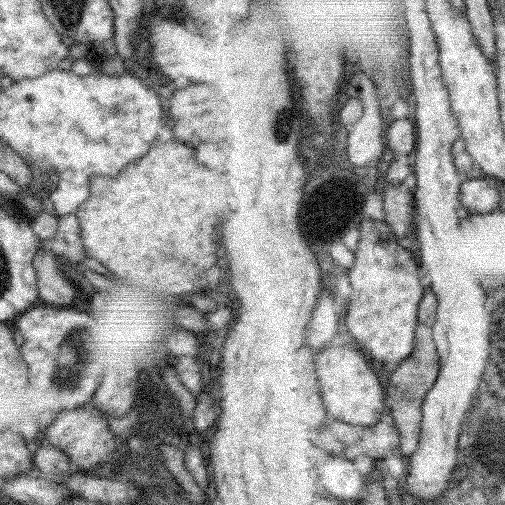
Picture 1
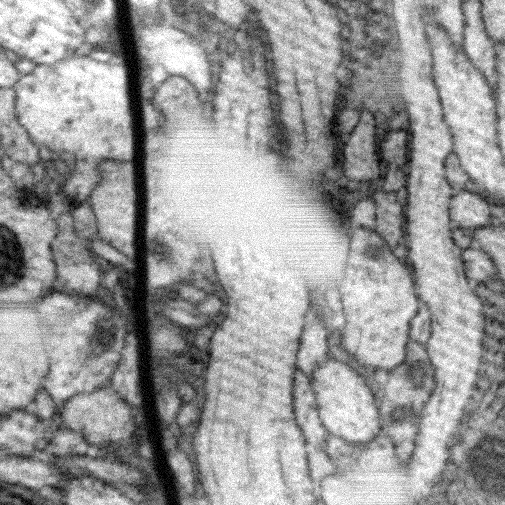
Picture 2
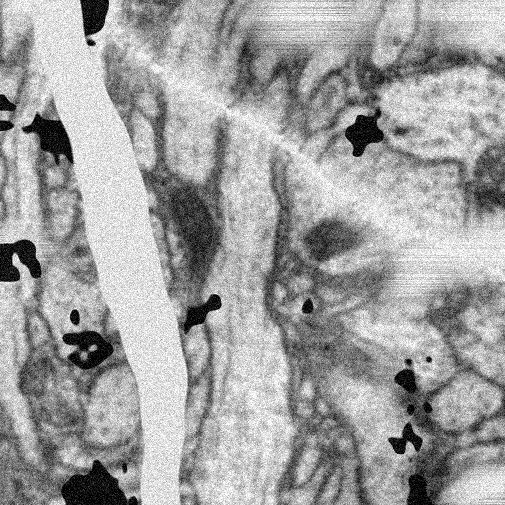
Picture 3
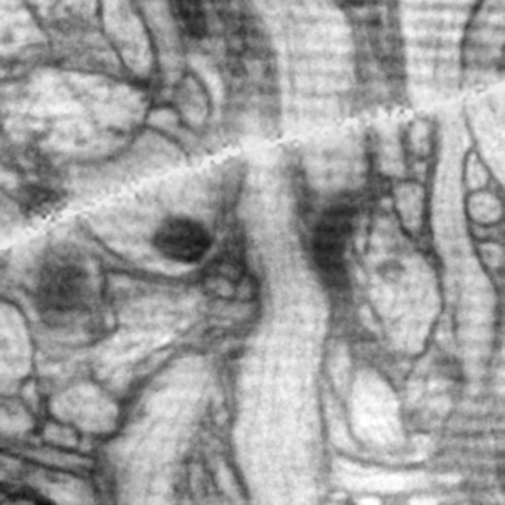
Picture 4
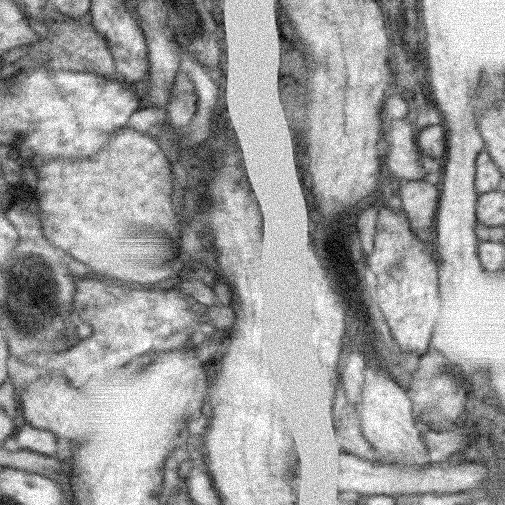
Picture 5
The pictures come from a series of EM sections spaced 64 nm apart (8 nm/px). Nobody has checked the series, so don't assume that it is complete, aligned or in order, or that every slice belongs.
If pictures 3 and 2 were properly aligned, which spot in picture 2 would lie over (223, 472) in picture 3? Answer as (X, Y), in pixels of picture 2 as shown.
(278, 482)

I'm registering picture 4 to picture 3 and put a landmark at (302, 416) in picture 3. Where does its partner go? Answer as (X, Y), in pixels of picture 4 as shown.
(221, 420)

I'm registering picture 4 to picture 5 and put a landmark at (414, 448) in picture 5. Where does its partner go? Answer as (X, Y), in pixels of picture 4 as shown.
(402, 448)

